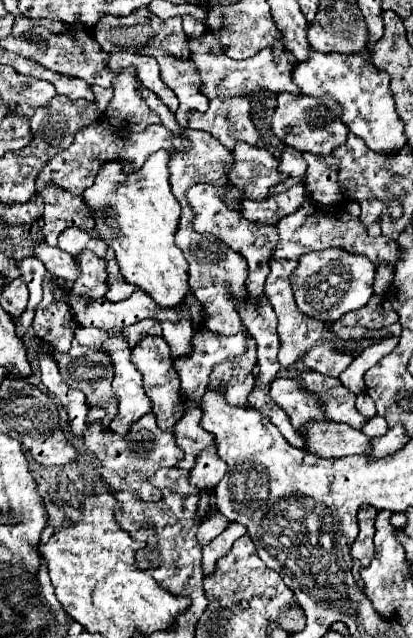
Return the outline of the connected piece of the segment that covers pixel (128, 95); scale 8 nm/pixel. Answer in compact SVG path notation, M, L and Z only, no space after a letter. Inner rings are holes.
M135 67L123 69L113 79L113 99L105 109L105 119L115 127L143 131L153 123L161 123L159 115L145 103L141 81Z

